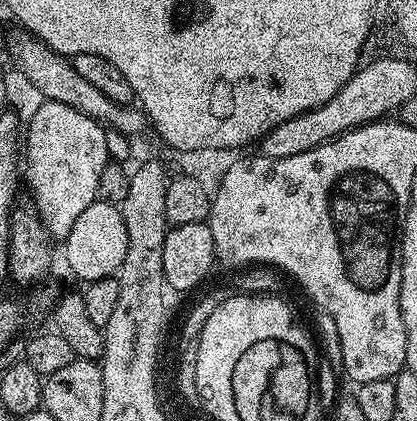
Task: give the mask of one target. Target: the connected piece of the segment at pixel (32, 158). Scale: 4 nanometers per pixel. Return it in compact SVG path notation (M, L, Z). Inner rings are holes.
M49 101L39 104L30 128L24 131L24 183L34 194L33 206L51 240L65 241L80 213L98 199L100 173L104 173L110 155L103 124L72 109L72 105Z

